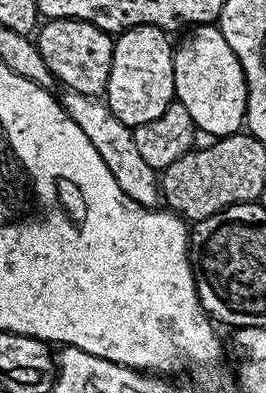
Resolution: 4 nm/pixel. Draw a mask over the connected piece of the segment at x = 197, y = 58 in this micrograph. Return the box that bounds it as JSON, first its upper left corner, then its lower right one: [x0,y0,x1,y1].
[174,26,247,137]

